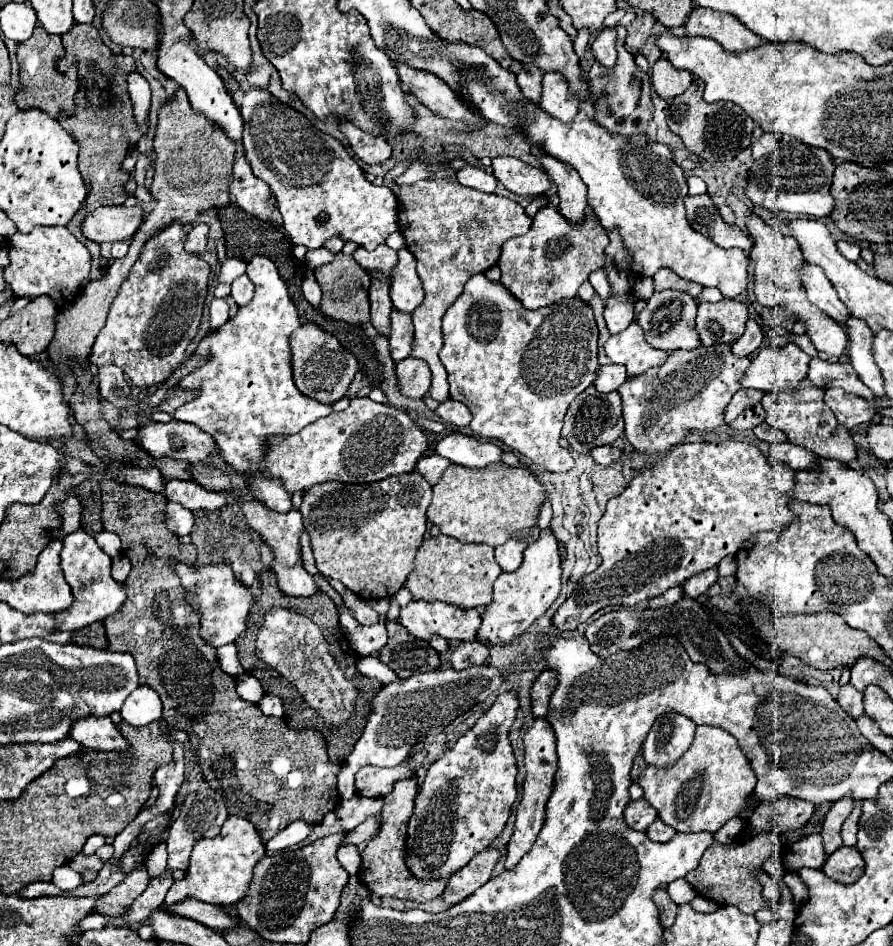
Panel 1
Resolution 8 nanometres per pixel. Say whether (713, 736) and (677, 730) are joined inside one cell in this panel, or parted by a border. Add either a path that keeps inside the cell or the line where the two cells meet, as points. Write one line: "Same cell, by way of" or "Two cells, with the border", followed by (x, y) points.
Two cells, with the border (647, 766), (654, 766), (665, 770), (665, 768), (679, 762), (690, 748), (697, 726)

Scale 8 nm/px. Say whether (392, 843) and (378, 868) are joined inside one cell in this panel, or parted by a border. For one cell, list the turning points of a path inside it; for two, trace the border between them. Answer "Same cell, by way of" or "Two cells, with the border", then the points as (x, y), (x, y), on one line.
Same cell, by way of (377, 852)

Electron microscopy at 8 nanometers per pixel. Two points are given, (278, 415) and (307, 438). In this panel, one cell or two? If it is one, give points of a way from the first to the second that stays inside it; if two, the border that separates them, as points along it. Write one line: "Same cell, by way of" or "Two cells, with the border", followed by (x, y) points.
Two cells, with the border (265, 455), (269, 438), (275, 438), (275, 436), (284, 438), (295, 435), (304, 427), (311, 425), (322, 417), (331, 415), (333, 412)

